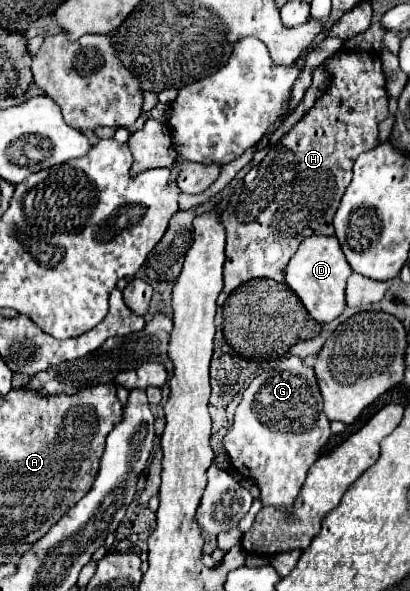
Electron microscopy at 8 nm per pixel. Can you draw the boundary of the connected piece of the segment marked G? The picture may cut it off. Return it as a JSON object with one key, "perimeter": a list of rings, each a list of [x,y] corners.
{"perimeter":[[[286,356],[274,368],[258,374],[244,392],[242,402],[236,408],[234,424],[224,436],[224,452],[230,464],[244,476],[258,484],[262,506],[272,506],[276,510],[292,510],[294,500],[306,480],[308,468],[320,458],[324,444],[330,438],[330,422],[322,412],[322,396],[314,378],[314,370],[304,366],[300,358]]]}

